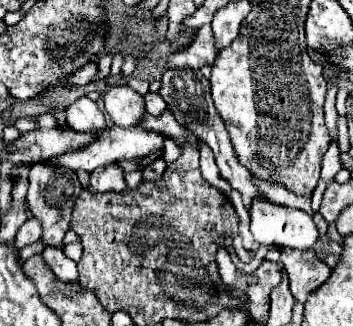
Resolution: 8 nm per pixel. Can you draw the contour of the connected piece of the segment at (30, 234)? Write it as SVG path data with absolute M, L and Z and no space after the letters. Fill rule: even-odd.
M30 216L28 218L28 228L20 228L20 232L16 236L16 246L22 248L22 246L28 246L28 244L34 244L36 240L40 240L40 234L42 234L40 222Z

